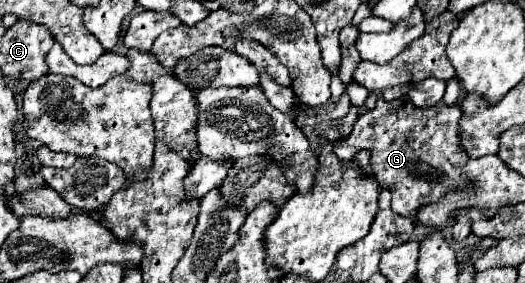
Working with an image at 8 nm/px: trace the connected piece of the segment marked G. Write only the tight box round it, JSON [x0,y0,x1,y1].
[333,96,469,222]

